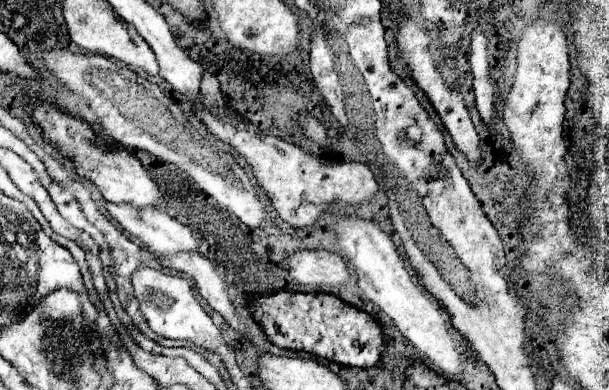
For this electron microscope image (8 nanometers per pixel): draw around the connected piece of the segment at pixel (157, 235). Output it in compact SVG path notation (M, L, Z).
M109 202L105 204L105 208L113 216L113 220L117 220L117 224L123 226L123 230L127 230L139 242L143 242L157 256L169 256L169 254L177 254L177 252L199 252L199 244L193 238L191 230L185 224L171 218L163 210L157 210L157 208L137 210L137 208L127 208L127 204L119 206L119 204L109 204Z

